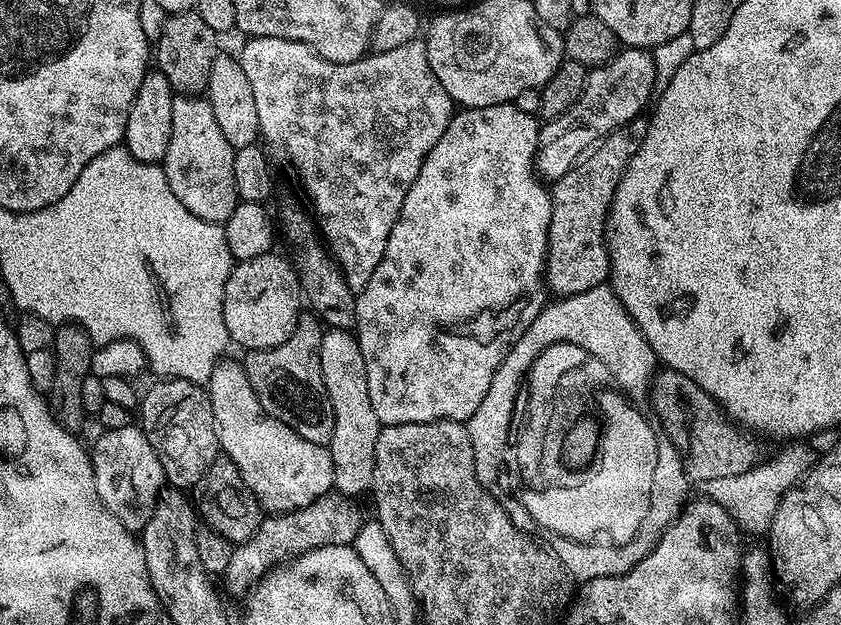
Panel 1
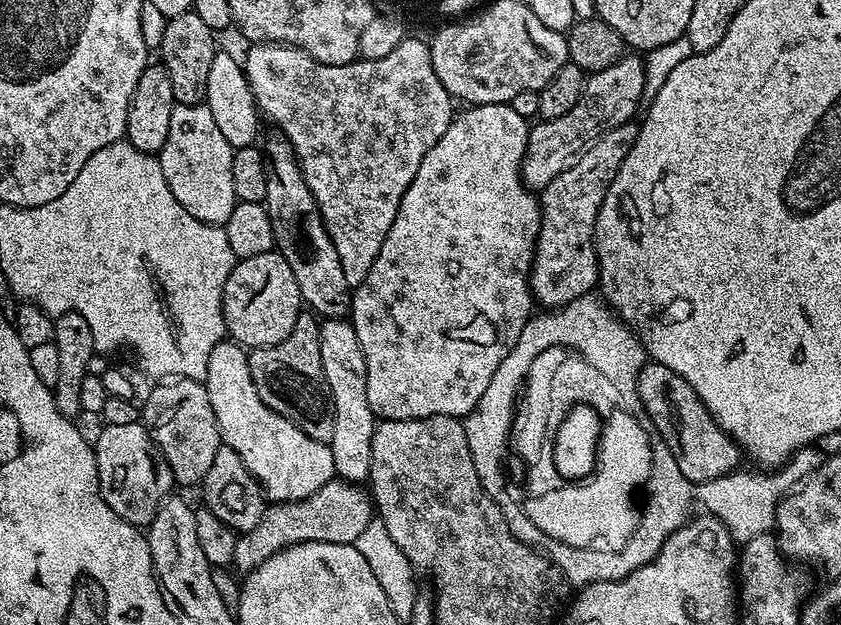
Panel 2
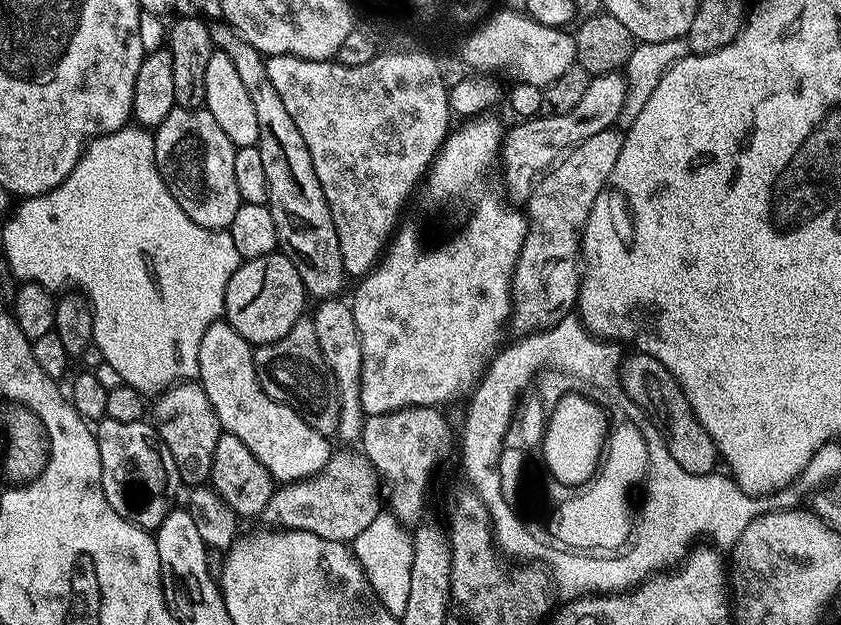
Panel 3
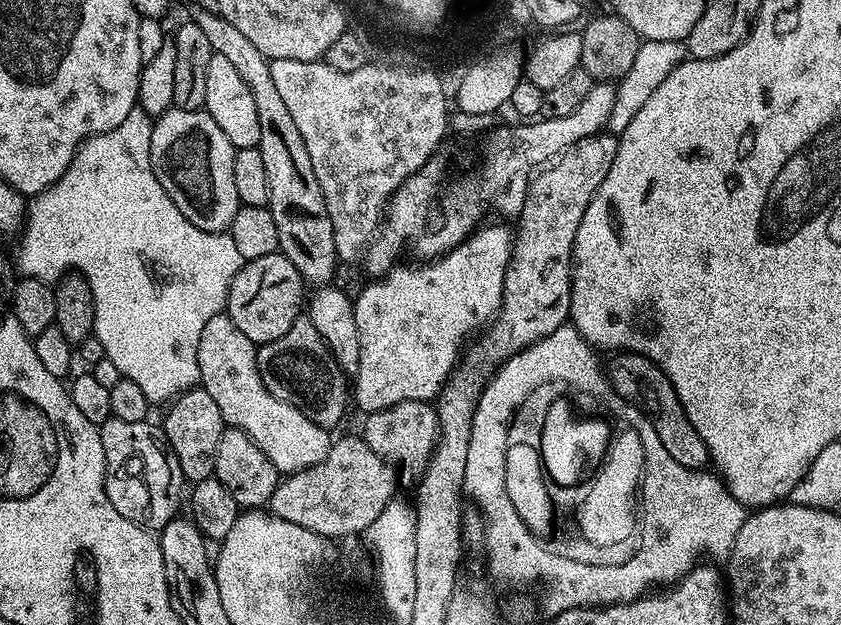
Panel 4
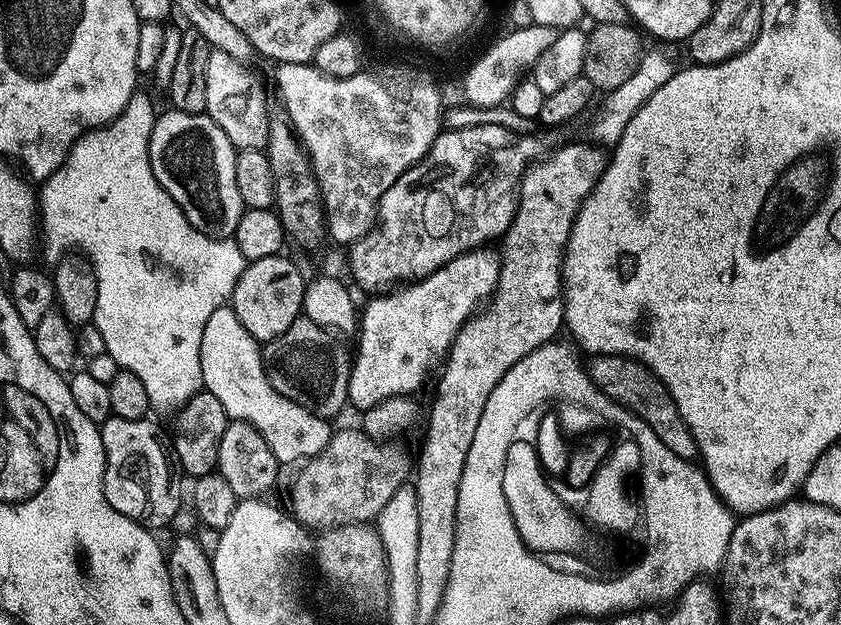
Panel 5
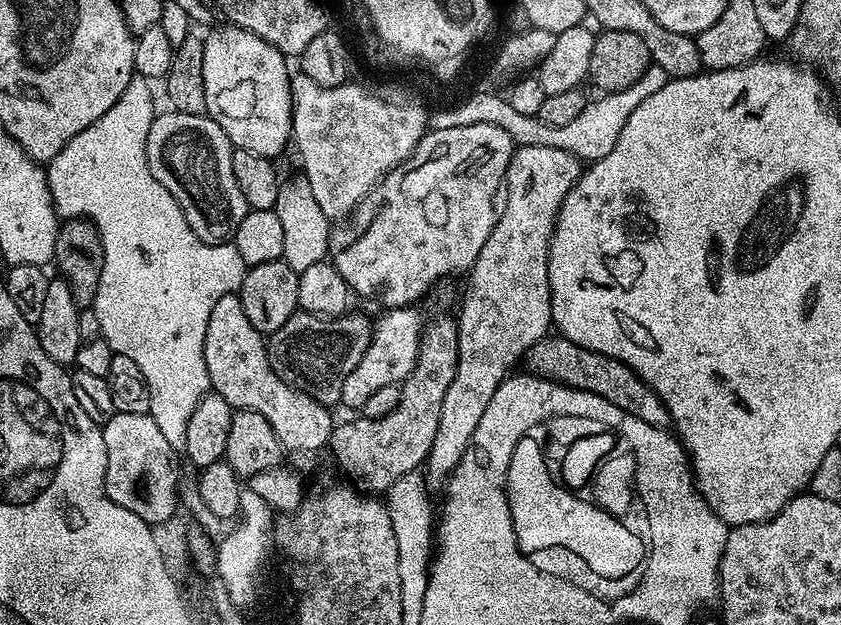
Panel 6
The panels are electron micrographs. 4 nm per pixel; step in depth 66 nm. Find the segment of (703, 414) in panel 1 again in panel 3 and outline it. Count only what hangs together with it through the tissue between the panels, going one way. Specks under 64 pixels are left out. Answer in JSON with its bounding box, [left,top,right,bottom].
[620,351,718,478]

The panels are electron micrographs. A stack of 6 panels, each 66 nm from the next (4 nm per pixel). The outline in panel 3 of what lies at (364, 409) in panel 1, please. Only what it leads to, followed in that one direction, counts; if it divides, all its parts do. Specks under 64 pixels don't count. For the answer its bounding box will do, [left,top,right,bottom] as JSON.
[311,298,364,441]

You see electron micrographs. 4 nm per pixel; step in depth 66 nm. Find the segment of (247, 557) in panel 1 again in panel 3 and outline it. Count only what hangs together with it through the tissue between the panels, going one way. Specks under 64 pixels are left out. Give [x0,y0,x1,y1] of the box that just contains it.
[262,451,382,542]

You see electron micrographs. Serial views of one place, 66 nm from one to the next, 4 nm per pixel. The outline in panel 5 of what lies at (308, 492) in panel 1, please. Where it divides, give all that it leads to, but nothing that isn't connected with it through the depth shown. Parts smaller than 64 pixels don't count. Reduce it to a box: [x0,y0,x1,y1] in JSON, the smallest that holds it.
[200,306,334,466]

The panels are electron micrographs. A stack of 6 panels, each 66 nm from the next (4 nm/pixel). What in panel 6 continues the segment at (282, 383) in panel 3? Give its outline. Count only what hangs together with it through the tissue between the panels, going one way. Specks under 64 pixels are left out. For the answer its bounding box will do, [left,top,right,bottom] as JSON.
[267,310,373,406]

